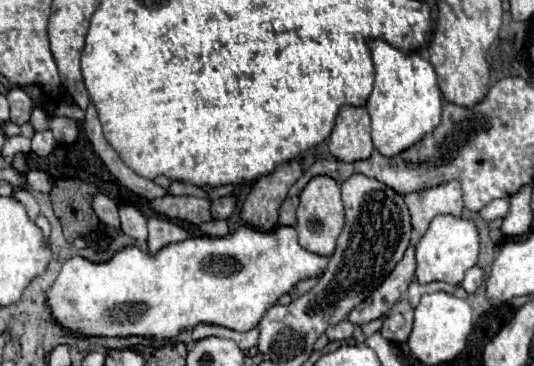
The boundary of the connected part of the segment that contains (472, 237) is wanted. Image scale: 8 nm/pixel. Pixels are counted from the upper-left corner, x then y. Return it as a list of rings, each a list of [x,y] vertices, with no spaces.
[[[436,216],[430,222],[428,232],[416,244],[416,280],[420,284],[428,282],[448,282],[458,286],[464,274],[478,262],[478,230],[470,220],[454,216]]]

